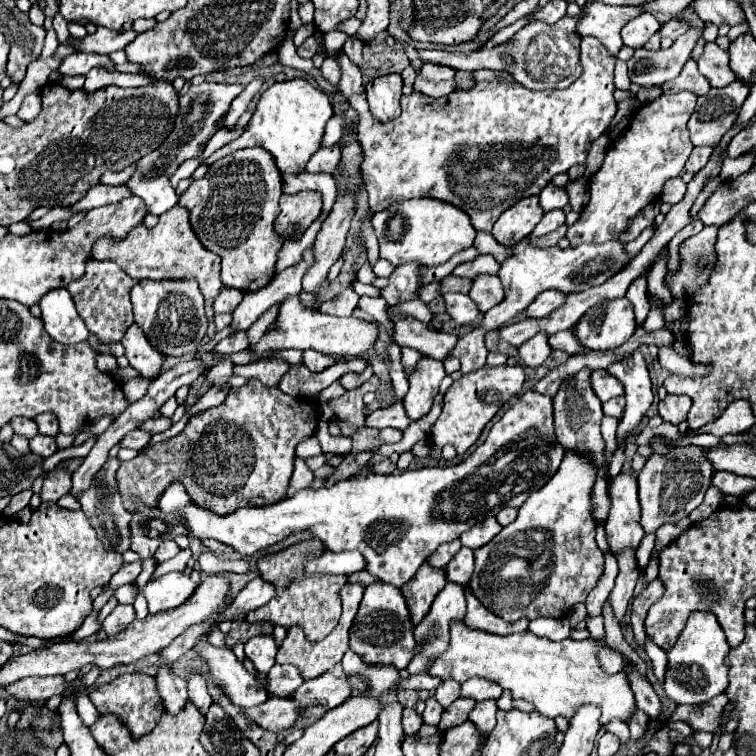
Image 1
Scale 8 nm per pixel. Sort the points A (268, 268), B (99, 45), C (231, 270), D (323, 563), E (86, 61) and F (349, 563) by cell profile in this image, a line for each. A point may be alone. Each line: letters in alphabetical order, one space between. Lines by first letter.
A C
B
D F
E

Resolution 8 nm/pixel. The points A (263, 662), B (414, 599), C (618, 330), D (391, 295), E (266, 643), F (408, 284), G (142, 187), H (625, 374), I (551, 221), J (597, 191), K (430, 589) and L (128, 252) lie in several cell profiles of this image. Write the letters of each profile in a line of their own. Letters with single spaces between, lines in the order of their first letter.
A E
B K
C
D F
G
H
I
J
L

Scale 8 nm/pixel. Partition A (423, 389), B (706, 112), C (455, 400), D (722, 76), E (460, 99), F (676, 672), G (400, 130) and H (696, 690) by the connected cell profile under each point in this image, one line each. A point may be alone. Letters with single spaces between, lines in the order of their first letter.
A
B
C
D
E G
F H

